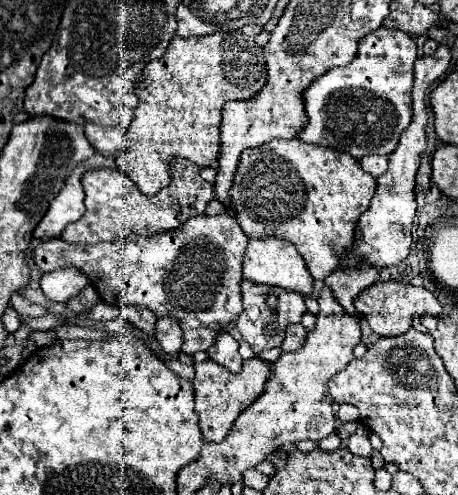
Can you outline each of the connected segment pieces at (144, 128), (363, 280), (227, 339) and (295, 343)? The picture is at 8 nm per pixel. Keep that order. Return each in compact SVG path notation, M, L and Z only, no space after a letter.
M236 30L236 32L216 32L216 34L204 36L204 38L202 38L202 36L194 36L192 40L184 40L184 38L180 38L180 36L174 36L172 42L170 42L170 46L166 48L164 56L158 58L158 60L152 60L150 64L146 64L144 76L140 76L140 80L136 82L138 106L136 106L134 118L132 118L132 122L130 122L130 128L126 128L126 130L122 130L122 126L108 126L108 128L104 128L102 124L94 124L94 122L86 120L86 122L84 122L84 134L86 134L88 142L90 142L100 154L104 154L104 156L116 156L116 162L118 162L120 170L132 178L132 182L140 188L140 192L144 192L146 196L154 196L156 192L160 192L160 190L170 182L170 180L168 180L168 158L170 158L170 156L182 156L182 158L186 158L186 160L192 160L192 162L198 164L198 166L210 166L210 164L216 160L216 156L220 154L220 134L218 134L218 128L220 128L220 120L222 120L220 110L222 110L224 102L226 102L226 100L248 100L248 98L252 98L252 96L264 86L264 82L266 82L266 66L264 66L264 58L262 58L262 48L254 42L254 38L246 36L242 30Z
M360 264L358 268L352 268L352 270L336 270L336 272L332 272L324 280L324 284L332 290L338 304L342 308L346 308L346 312L350 316L354 316L356 320L364 320L364 316L360 316L356 312L352 302L360 294L360 290L368 288L376 280L378 280L378 268L374 268L370 264Z
M220 330L218 336L216 336L216 342L214 346L210 346L206 350L208 358L222 364L224 368L228 368L230 372L240 372L240 366L242 366L242 358L238 354L238 342L226 332L226 330Z
M292 324L288 330L286 330L286 338L282 342L282 350L284 352L292 352L292 350L298 350L304 346L304 338L306 338L306 328L302 324Z

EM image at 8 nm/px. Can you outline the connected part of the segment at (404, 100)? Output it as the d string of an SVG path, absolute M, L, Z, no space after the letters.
M378 28L364 36L358 44L358 54L348 66L338 66L324 72L312 86L304 90L304 112L306 126L296 134L300 142L328 146L338 152L346 152L356 160L368 154L392 154L400 140L400 134L412 120L412 64L416 62L416 42L412 36L400 30Z

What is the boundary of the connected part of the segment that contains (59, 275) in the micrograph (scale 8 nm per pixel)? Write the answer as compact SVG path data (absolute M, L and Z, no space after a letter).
M58 268L56 272L48 272L40 280L40 288L46 298L64 304L68 298L80 294L88 286L88 276L78 268Z

